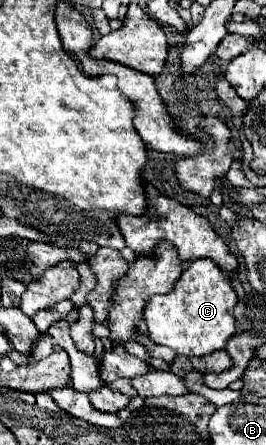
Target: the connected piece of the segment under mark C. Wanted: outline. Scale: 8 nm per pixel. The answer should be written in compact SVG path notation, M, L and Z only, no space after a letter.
M210 259L192 261L180 275L174 291L152 295L144 307L148 335L156 345L166 345L178 355L200 357L216 349L224 349L226 341L234 335L232 309L236 305L236 291L222 269Z

